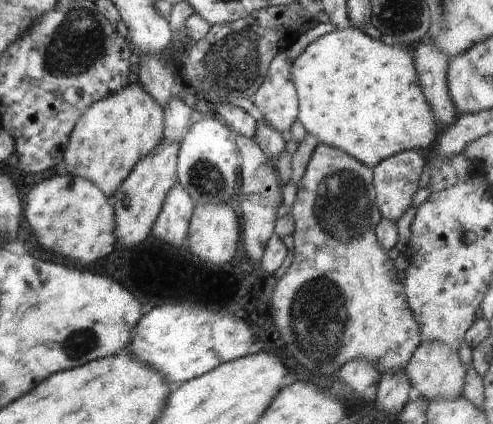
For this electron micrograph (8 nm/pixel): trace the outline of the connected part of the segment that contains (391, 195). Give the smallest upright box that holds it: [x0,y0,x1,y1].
[373,149,424,222]

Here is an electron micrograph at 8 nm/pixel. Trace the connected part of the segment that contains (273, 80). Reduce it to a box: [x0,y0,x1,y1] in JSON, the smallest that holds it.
[251,48,299,135]

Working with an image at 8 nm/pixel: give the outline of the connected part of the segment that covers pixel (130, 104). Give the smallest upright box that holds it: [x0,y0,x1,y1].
[61,84,163,198]

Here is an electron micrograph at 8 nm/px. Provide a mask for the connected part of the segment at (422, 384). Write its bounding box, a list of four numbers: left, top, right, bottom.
[405,342,468,402]

